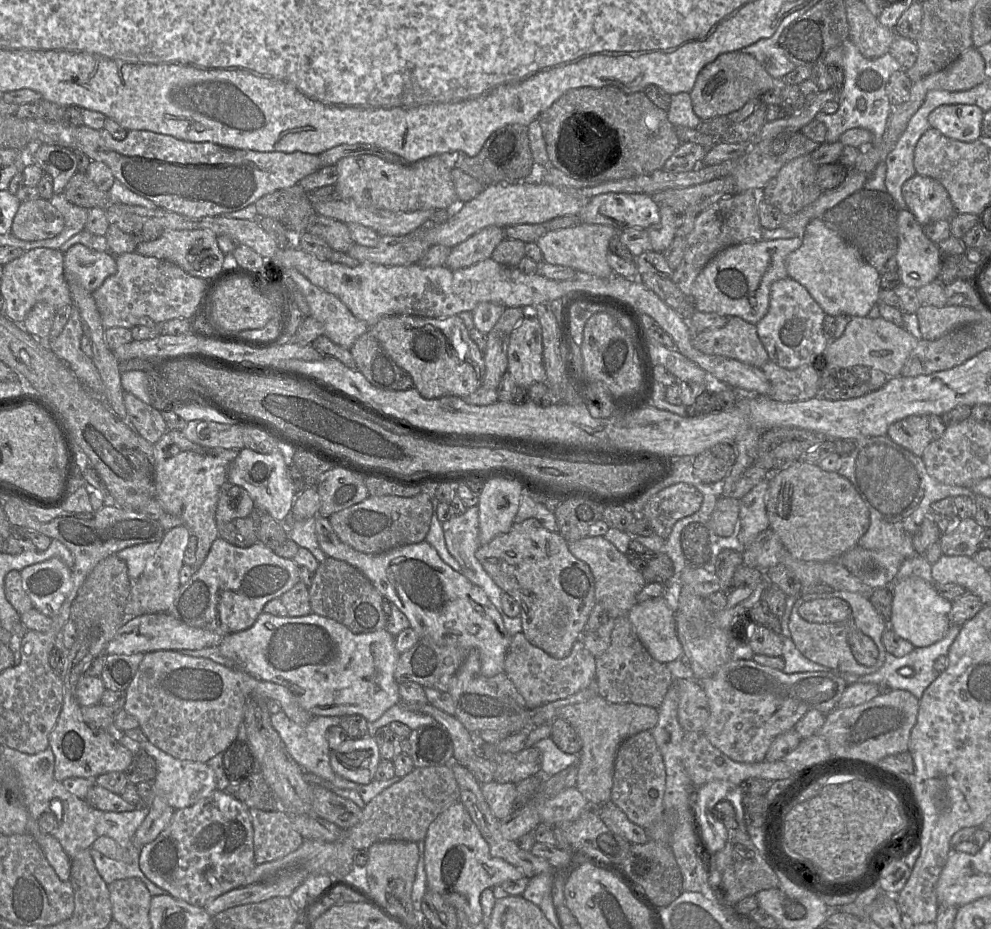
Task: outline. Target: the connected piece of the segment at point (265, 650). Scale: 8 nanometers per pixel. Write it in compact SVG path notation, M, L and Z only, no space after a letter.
M263 611L252 627L224 636L219 648L221 654L231 659L238 669L261 680L287 687L301 707L315 717L358 714L372 723L401 700L399 684L394 677L400 657L395 643L396 637L386 628L356 634L344 624L313 612L306 616L281 617Z

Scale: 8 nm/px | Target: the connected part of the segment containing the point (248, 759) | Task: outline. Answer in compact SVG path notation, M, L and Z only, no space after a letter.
M234 741L223 753L227 782L240 782L259 772L259 764L248 741Z

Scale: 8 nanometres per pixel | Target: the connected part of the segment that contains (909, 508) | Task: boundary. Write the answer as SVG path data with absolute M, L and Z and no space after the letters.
M886 435L855 440L854 450L848 455L841 456L837 473L851 482L869 511L869 528L858 541L858 546L894 552L905 559L918 554L913 548L913 536L921 522L929 515L933 502L956 496L974 496L970 487L946 485L932 478L926 472L921 457L897 445Z

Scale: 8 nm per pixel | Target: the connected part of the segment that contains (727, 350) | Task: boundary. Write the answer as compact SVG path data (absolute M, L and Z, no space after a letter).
M739 317L728 318L723 327L694 333L692 345L704 354L736 359L757 368L770 360L756 325Z

